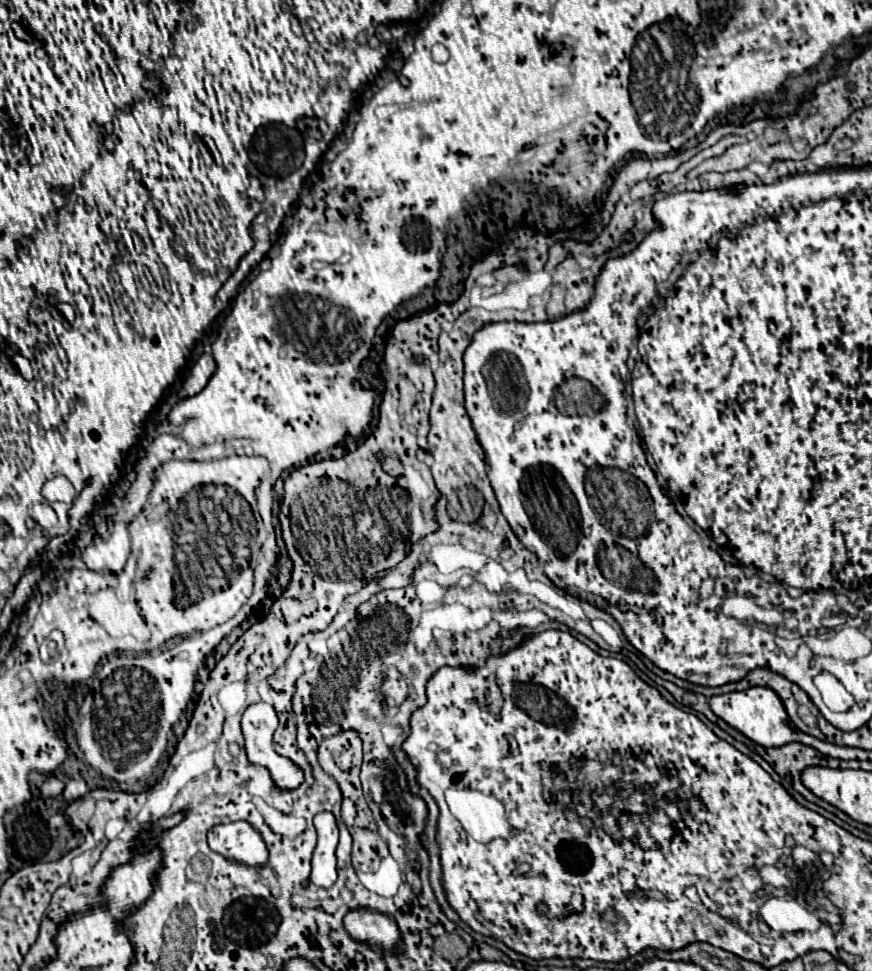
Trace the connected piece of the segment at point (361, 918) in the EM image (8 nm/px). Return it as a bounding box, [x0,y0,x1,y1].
[343,908,403,954]

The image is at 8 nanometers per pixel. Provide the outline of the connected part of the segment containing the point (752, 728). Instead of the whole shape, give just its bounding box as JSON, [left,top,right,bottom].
[709,686,839,758]

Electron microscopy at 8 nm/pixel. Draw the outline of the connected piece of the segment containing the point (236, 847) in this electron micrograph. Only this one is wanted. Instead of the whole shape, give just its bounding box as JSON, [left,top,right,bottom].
[207,822,267,866]

